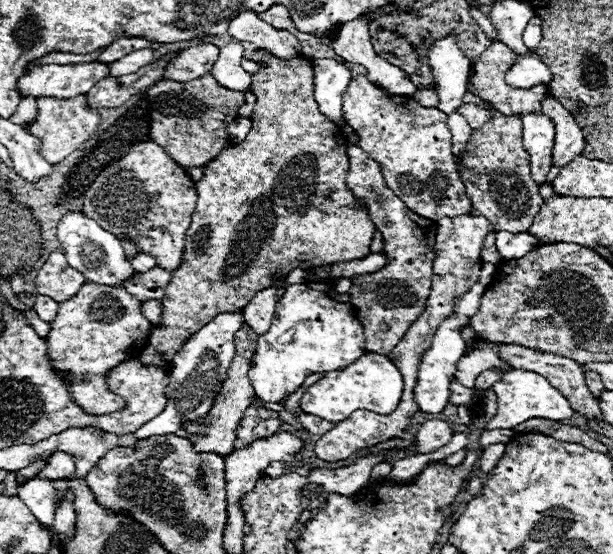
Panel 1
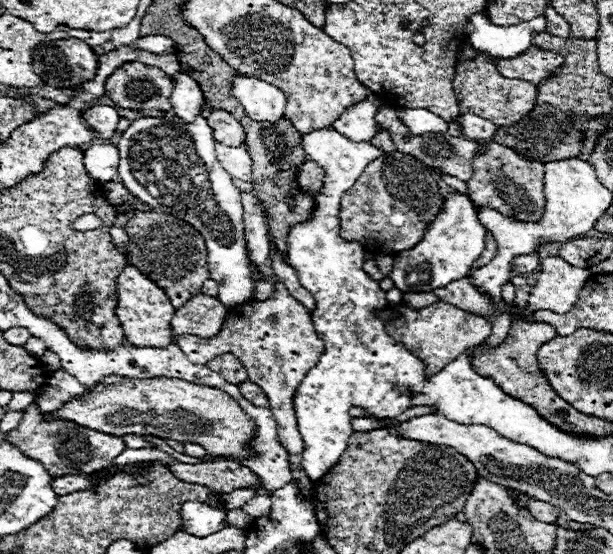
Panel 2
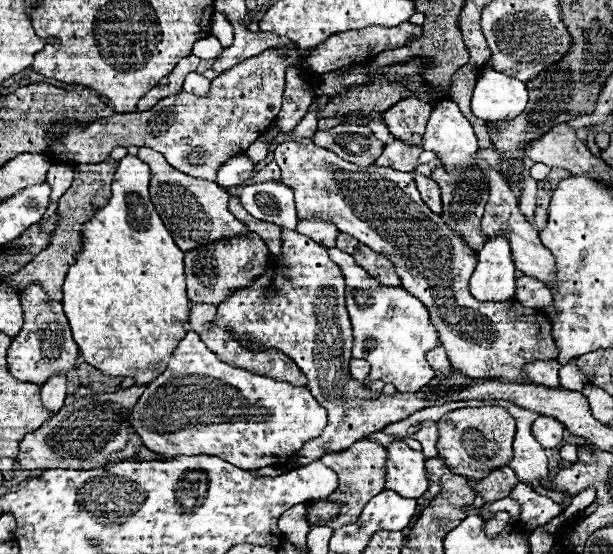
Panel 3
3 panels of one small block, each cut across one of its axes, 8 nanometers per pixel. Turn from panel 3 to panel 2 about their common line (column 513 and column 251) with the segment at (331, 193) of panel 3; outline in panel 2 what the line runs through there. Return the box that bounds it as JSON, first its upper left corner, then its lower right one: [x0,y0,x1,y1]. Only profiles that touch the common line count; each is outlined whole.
[174,294,324,490]

